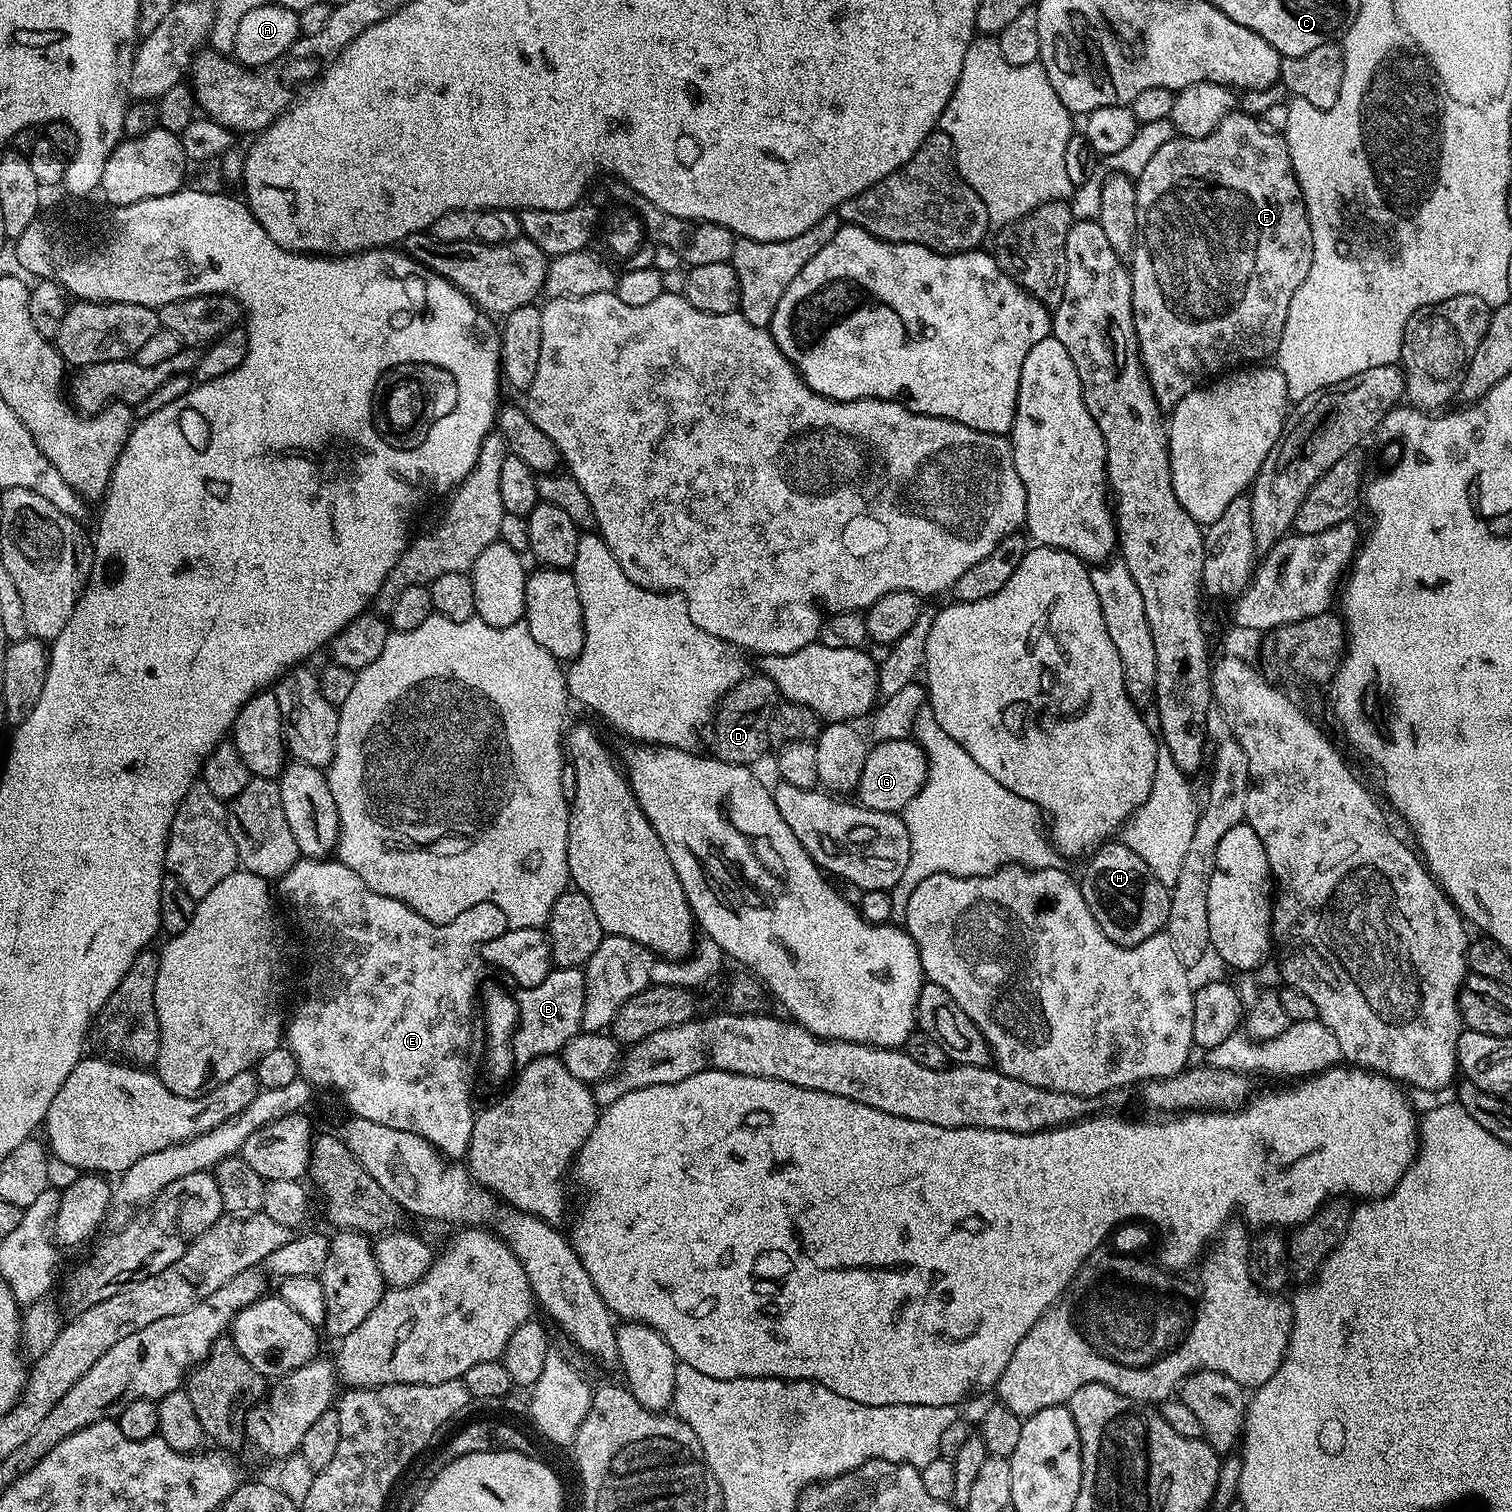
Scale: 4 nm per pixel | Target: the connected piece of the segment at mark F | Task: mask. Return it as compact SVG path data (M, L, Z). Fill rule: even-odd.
M1236 110L1229 114L1214 131L1210 134L1206 134L1206 138L1194 138L1193 140L1173 138L1170 142L1166 142L1166 146L1162 146L1162 150L1158 150L1158 154L1154 154L1154 158L1150 158L1150 162L1146 162L1146 170L1142 170L1142 174L1135 177L1136 201L1138 202L1138 222L1136 223L1136 247L1132 249L1130 257L1130 275L1132 278L1132 317L1134 318L1136 340L1140 343L1141 365L1145 375L1148 376L1148 384L1152 388L1152 393L1154 394L1157 404L1159 404L1161 409L1164 410L1175 408L1178 402L1182 402L1182 398L1187 392L1193 392L1195 388L1201 387L1203 380L1200 379L1202 379L1203 376L1212 378L1217 374L1223 373L1225 370L1231 369L1233 366L1244 366L1249 362L1267 361L1264 359L1266 359L1271 352L1273 355L1273 353L1279 349L1282 330L1286 326L1286 314L1290 310L1290 302L1294 298L1298 286L1302 286L1302 282L1306 282L1306 274L1310 274L1310 262L1312 261L1312 255L1314 254L1312 235L1310 234L1310 222L1308 221L1308 211L1304 205L1304 195L1300 193L1300 184L1296 181L1296 175L1292 169L1292 163L1290 162L1288 144L1285 142L1281 133L1272 131L1271 128L1261 123L1257 117L1256 121L1254 117L1247 116L1246 113L1240 111L1241 110Z

